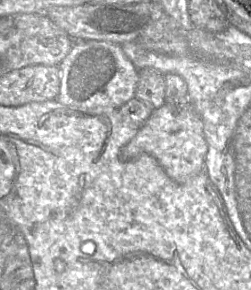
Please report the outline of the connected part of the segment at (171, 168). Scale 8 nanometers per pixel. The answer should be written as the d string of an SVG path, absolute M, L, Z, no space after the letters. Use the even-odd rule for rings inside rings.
M164 103L154 109L137 134L121 149L120 158L128 161L144 153L154 157L167 176L179 184L205 171L207 143L203 133L203 121L191 103L177 107Z

